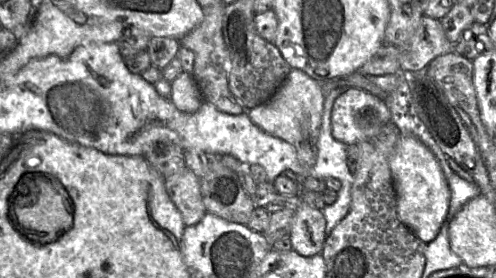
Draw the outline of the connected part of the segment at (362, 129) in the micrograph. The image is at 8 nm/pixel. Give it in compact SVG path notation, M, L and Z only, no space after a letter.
M347 88L334 101L332 135L347 145L377 135L389 123L391 115L384 100L363 89Z

